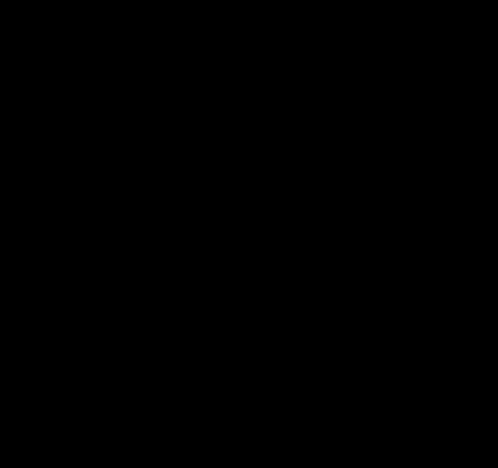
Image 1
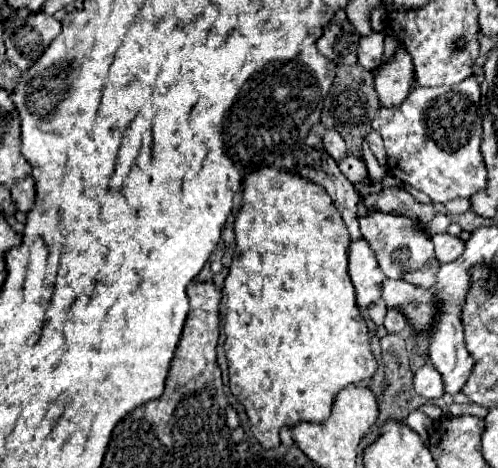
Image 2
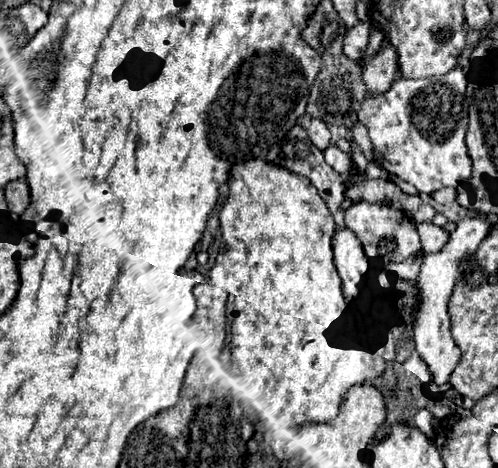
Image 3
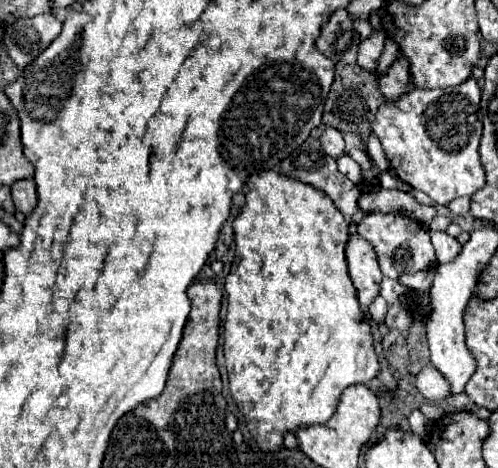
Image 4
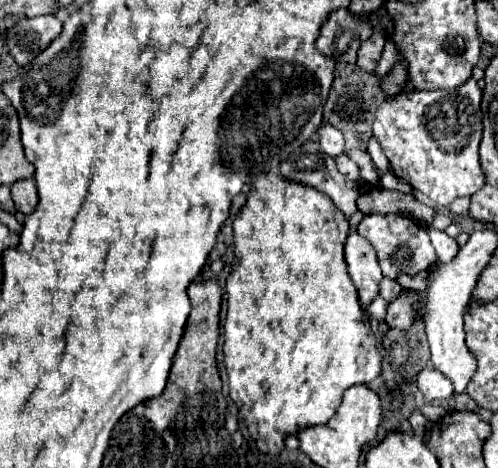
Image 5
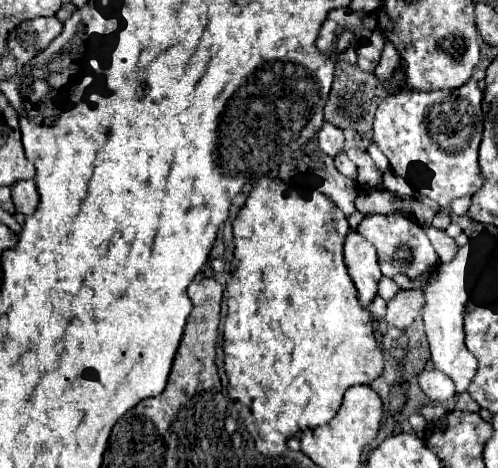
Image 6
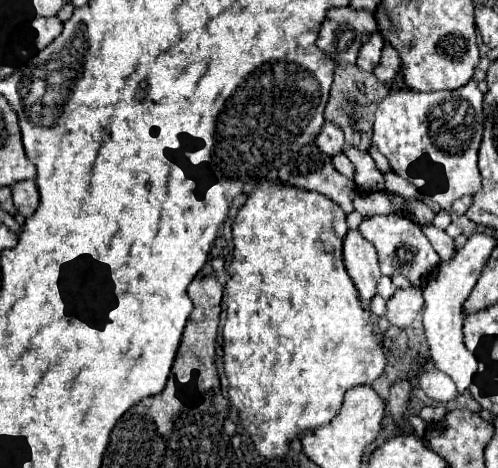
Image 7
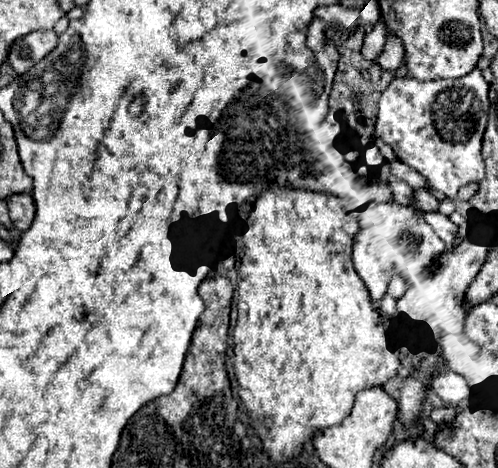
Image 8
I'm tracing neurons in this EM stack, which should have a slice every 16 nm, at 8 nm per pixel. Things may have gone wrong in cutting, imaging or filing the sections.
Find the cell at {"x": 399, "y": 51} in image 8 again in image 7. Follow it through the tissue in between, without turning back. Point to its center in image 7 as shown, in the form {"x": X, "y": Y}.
{"x": 390, "y": 64}

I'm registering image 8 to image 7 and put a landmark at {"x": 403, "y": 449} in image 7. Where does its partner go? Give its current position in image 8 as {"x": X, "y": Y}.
{"x": 414, "y": 449}

